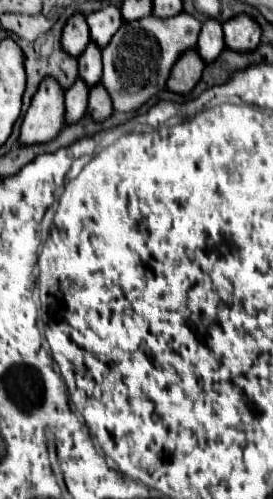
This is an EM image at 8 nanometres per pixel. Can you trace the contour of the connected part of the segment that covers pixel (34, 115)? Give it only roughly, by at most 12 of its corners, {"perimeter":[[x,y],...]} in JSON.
{"perimeter":[[45,79],[23,117],[19,143],[55,139],[63,129],[63,89]]}

